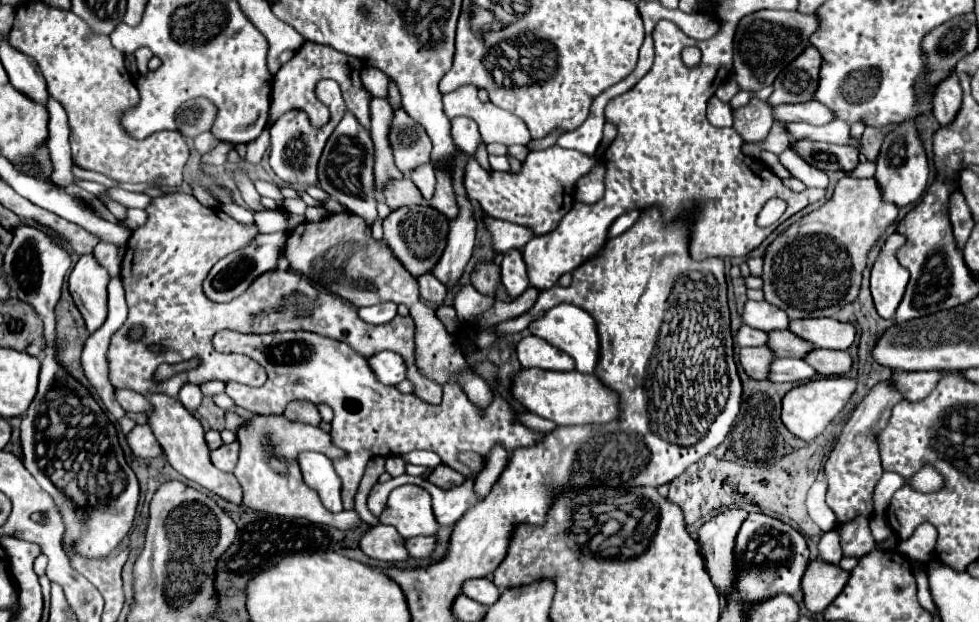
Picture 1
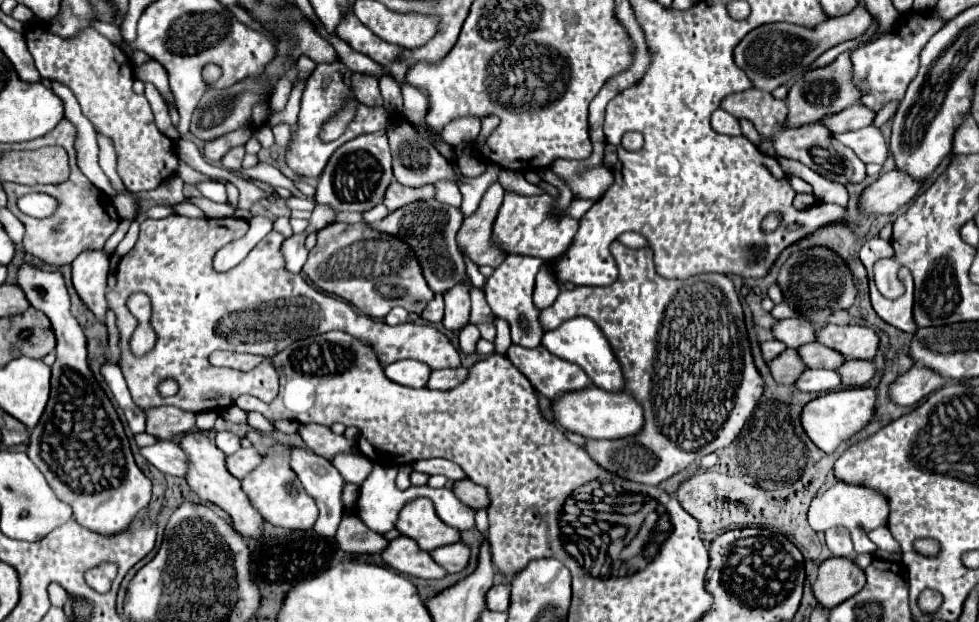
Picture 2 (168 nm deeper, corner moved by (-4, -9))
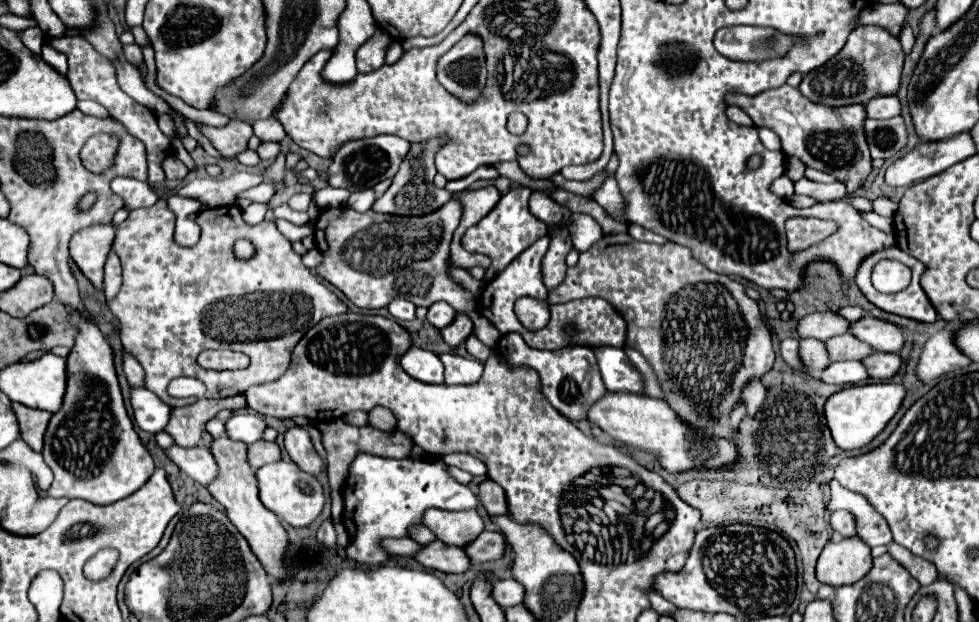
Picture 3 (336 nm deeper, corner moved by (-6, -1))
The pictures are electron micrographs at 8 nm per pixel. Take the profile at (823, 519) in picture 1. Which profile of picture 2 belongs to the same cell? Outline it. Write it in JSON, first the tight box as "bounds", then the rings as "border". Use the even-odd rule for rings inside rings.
{"bounds":[808,482,890,552],"border":[[[836,482],[832,488],[828,488],[824,494],[816,496],[810,504],[808,510],[808,522],[814,532],[826,532],[828,528],[834,526],[844,526],[852,534],[854,550],[856,552],[872,552],[876,550],[876,544],[868,538],[868,532],[880,526],[886,526],[890,514],[890,504],[882,492],[874,492],[872,488],[862,488],[862,486],[850,486],[846,482]]]}

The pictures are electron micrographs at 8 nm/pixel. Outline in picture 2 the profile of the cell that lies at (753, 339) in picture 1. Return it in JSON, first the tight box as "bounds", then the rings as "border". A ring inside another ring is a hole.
{"bounds":[760,340,786,362],"border":[[[770,340],[770,342],[762,342],[760,350],[762,350],[762,358],[768,362],[768,360],[776,358],[782,350],[786,350],[786,344],[782,344],[778,340]]]}

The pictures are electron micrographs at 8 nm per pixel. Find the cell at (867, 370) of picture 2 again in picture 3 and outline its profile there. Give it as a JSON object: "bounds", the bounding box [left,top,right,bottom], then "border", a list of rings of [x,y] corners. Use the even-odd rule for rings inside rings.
{"bounds":[864,352,902,380],"border":[[[874,352],[864,360],[864,366],[868,368],[868,374],[876,380],[890,380],[898,374],[902,368],[900,354],[886,354],[886,352]]]}

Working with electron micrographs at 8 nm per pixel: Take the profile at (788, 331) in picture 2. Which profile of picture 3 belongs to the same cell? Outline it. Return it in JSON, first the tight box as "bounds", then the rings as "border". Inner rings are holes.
{"bounds":[798,310,850,340],"border":[[[832,310],[808,314],[798,322],[800,338],[828,340],[832,336],[846,334],[848,328],[850,328],[850,322],[844,316],[840,316],[838,312],[832,312]]]}

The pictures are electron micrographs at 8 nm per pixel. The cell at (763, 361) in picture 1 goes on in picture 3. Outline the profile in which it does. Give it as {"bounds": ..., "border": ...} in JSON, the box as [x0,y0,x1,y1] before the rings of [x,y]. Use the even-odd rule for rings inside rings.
{"bounds":[800,338,830,372],"border":[[[804,338],[800,340],[800,356],[806,368],[812,372],[822,372],[830,364],[830,356],[826,350],[826,344],[816,338]]]}

